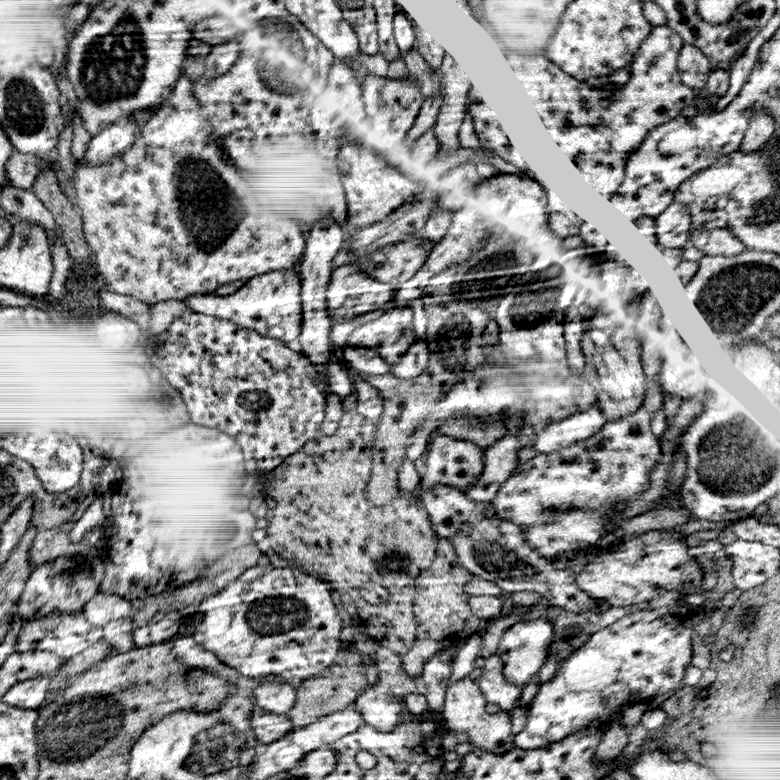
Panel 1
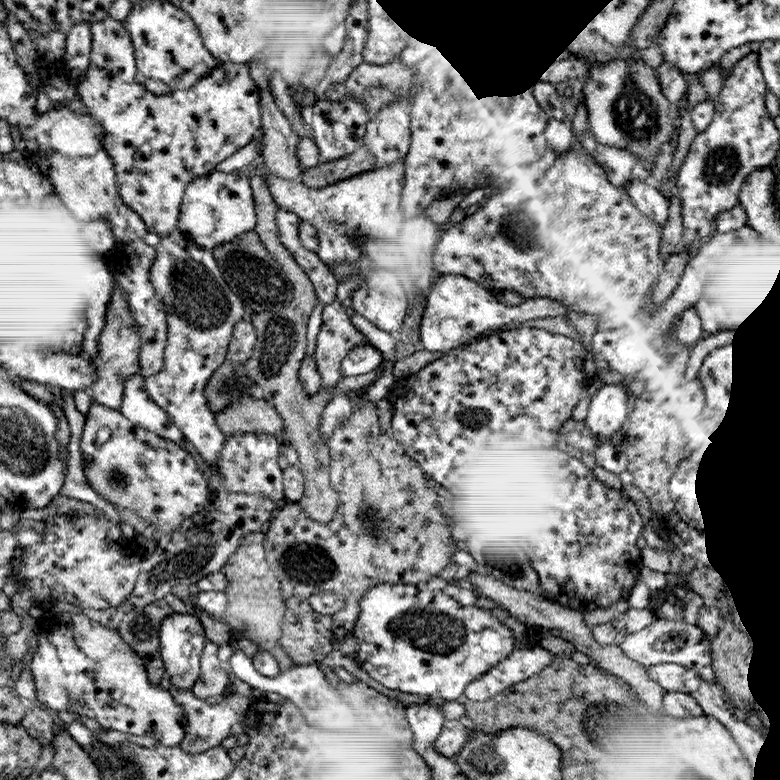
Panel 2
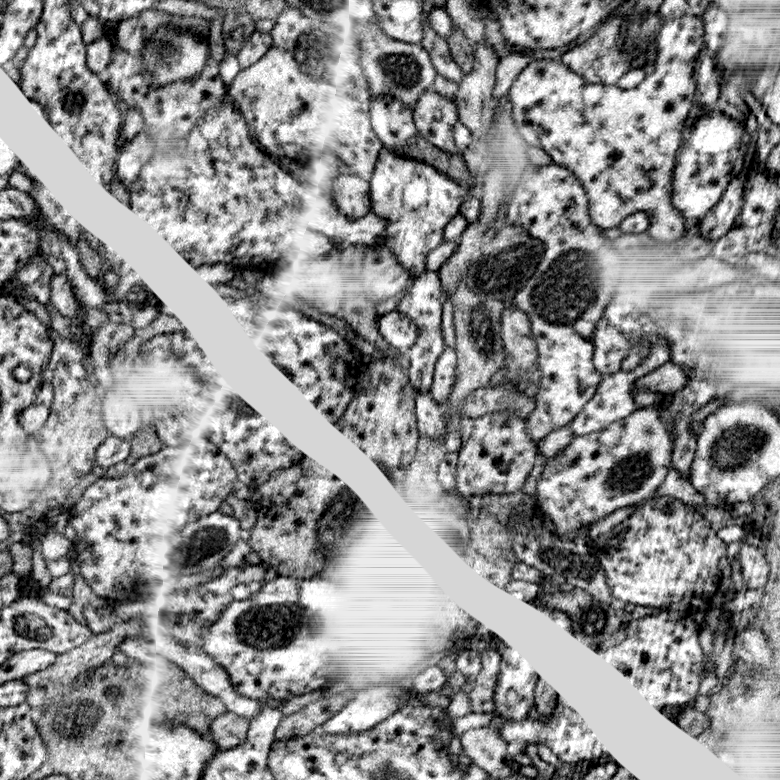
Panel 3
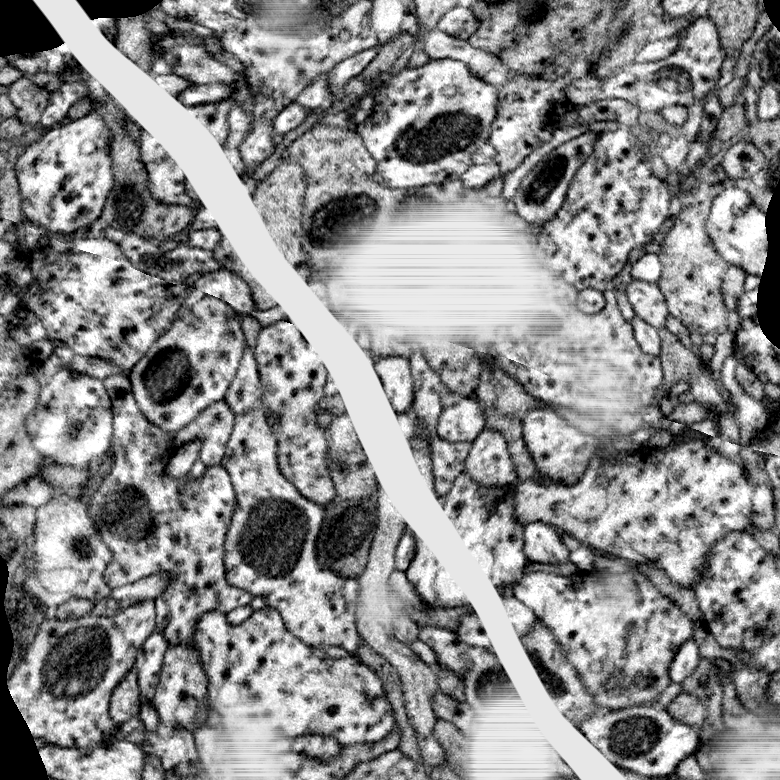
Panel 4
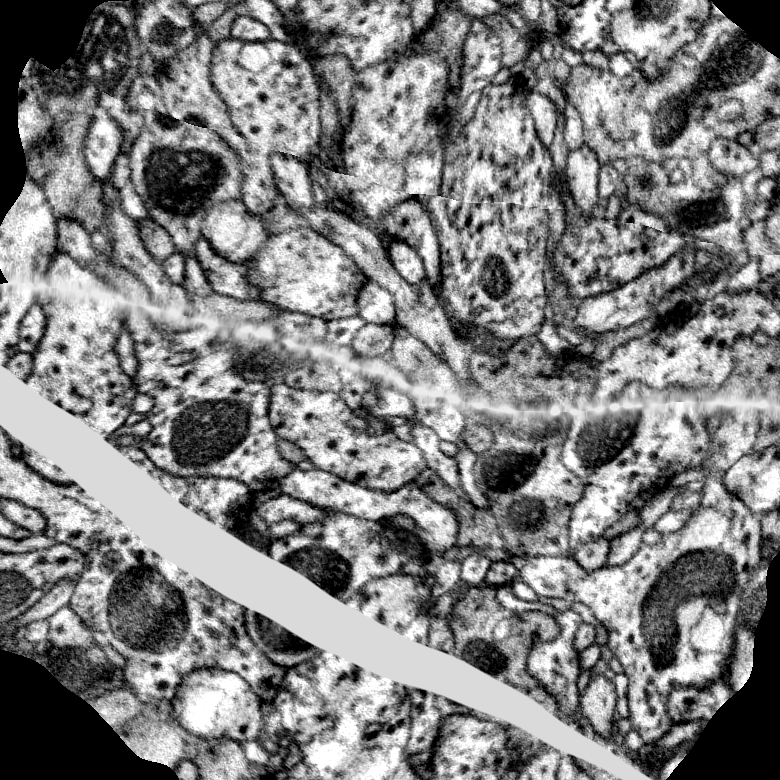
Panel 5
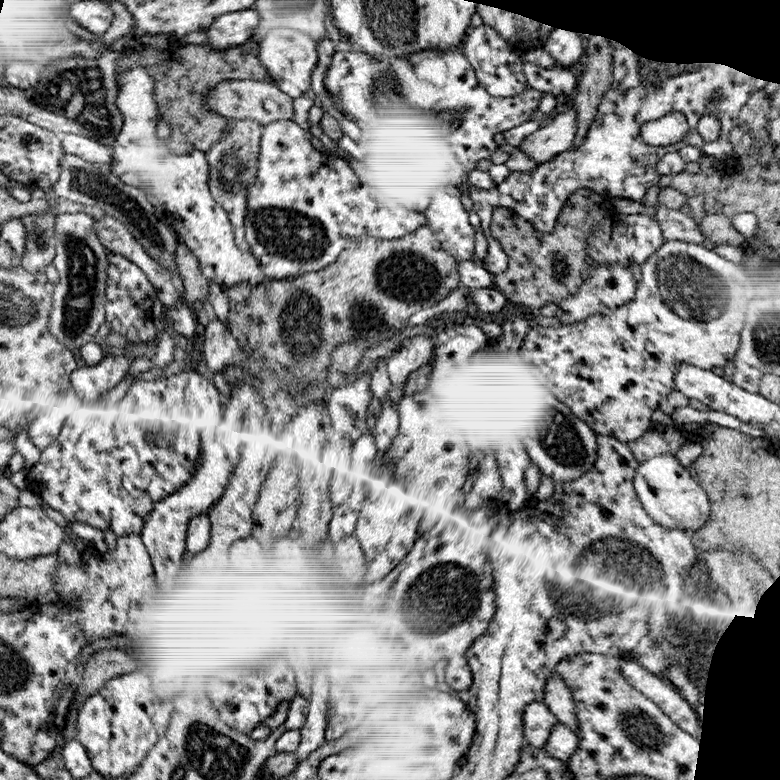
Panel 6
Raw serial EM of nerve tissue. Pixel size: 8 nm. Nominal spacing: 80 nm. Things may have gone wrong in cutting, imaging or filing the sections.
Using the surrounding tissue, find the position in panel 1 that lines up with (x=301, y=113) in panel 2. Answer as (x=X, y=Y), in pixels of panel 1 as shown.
(x=425, y=107)

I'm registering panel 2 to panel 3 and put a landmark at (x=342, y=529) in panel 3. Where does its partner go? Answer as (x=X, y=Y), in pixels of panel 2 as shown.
(x=372, y=532)

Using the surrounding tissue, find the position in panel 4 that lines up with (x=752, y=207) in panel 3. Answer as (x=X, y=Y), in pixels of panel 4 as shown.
(x=130, y=658)

